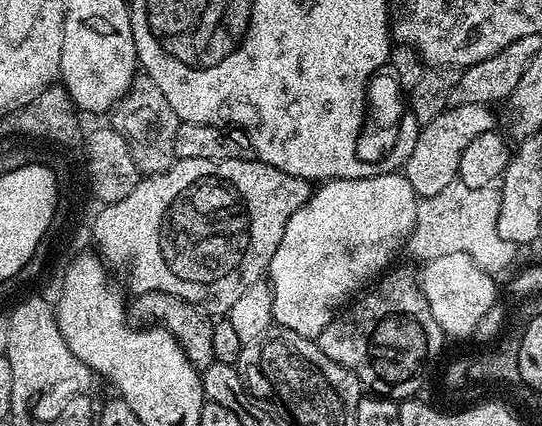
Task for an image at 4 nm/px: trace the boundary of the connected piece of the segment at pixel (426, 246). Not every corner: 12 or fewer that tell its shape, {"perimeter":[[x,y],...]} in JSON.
{"perimeter":[[456,179],[418,200],[407,243],[420,261],[465,253],[485,271],[514,261],[501,192]]}

